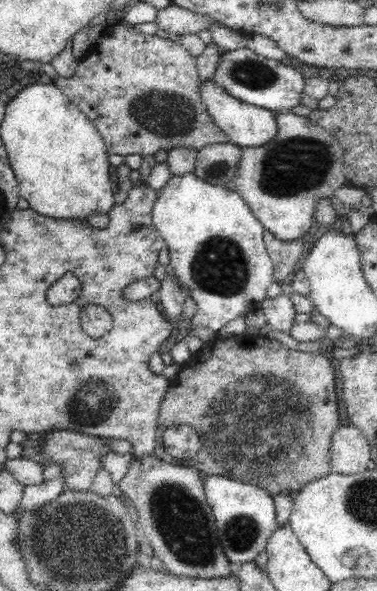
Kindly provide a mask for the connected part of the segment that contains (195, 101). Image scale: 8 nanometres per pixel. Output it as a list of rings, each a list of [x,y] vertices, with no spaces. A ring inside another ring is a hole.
[[[127,23],[111,25],[111,29],[101,37],[101,41],[101,44],[90,50],[86,59],[79,61],[72,77],[59,76],[53,83],[93,122],[104,139],[107,153],[122,156],[137,153],[145,157],[154,155],[159,149],[168,152],[173,147],[186,147],[199,151],[209,144],[230,142],[226,133],[215,125],[203,105],[195,58],[179,41],[141,34]]]

